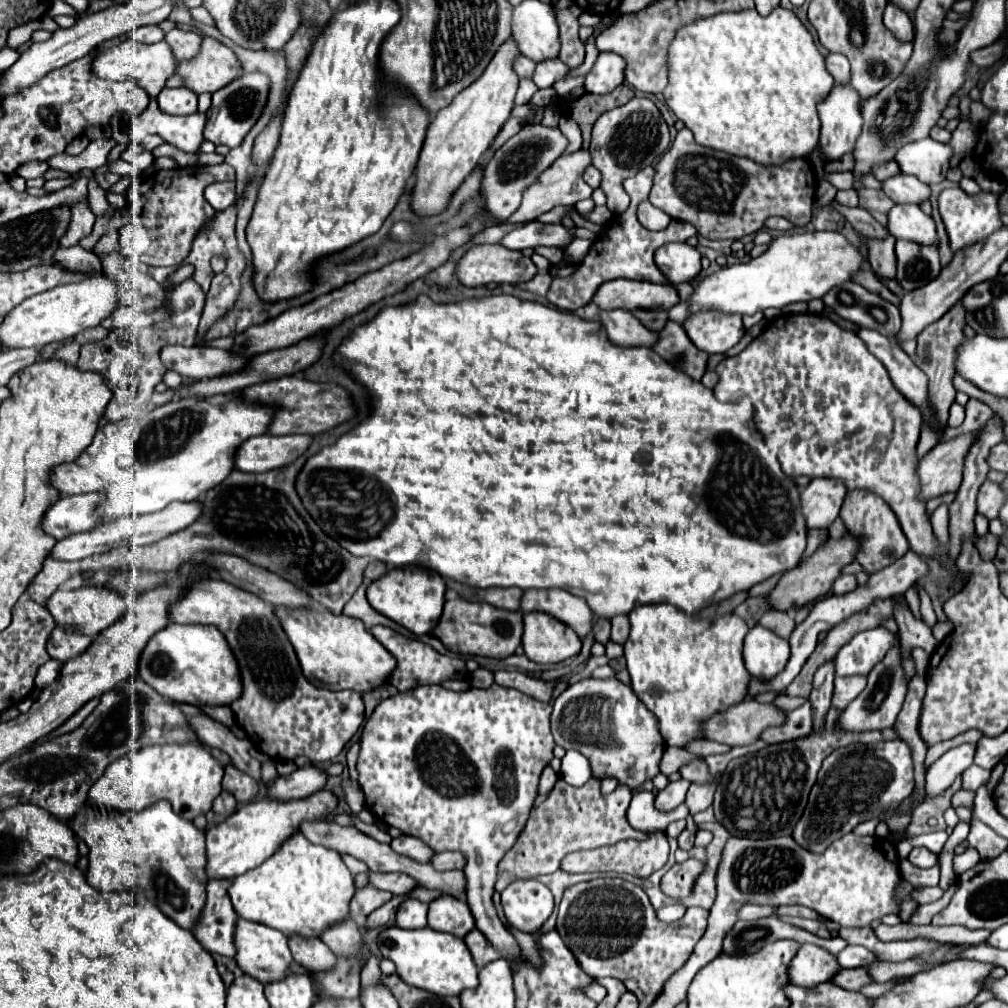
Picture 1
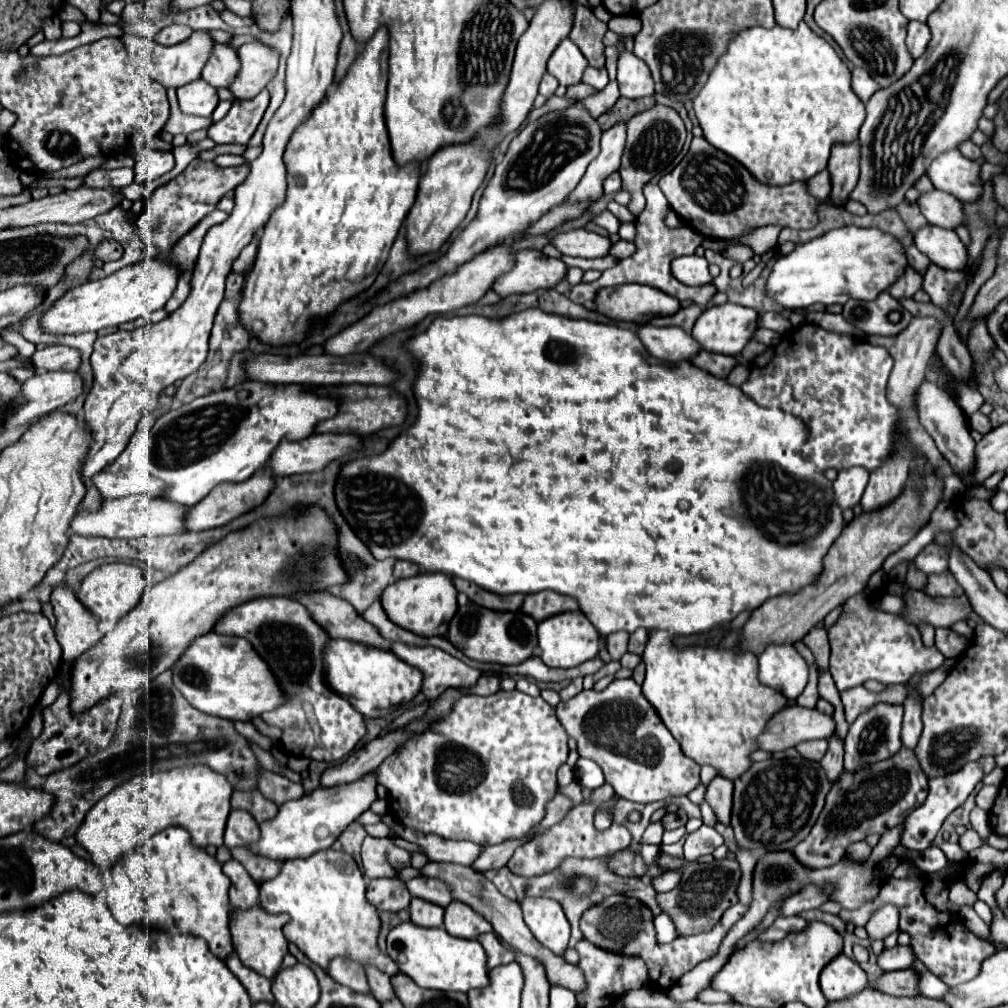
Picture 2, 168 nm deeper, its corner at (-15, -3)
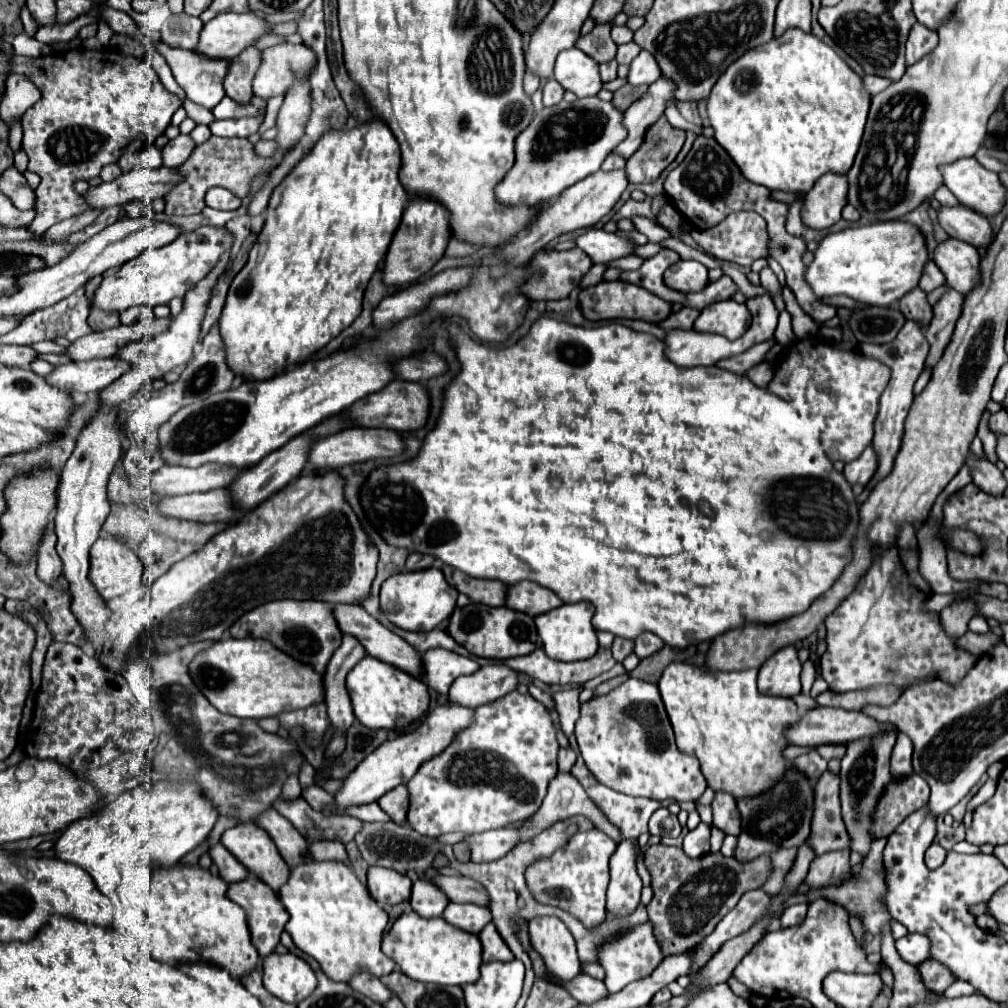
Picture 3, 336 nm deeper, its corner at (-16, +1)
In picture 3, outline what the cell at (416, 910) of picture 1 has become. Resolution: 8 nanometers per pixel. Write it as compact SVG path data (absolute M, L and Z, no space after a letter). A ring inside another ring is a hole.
M418 878L412 886L410 904L412 910L422 918L438 918L448 906L448 898L432 882L428 882L426 878Z

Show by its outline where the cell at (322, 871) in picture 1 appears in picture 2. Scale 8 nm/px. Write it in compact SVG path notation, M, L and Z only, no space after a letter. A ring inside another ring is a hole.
M329 848L307 858L287 860L273 880L261 884L259 904L271 914L289 914L291 920L283 926L285 938L323 970L329 968L333 958L341 956L395 976L399 972L397 964L381 954L377 946L381 920L377 908L367 902L365 888L365 878L355 860Z

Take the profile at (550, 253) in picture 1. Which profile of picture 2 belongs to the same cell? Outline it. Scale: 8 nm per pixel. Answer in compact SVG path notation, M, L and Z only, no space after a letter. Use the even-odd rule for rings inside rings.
M562 255L560 258L563 260L563 262L565 262L565 264L567 264L568 267L578 267L584 272L588 270L598 270L603 272L603 270L607 270L607 268L611 268L611 266L615 266L615 264L619 262L615 256L607 256L607 258L585 259Z

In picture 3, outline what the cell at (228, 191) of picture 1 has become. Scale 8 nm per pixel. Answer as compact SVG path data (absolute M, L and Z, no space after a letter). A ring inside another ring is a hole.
M212 188L206 194L206 206L216 210L238 210L242 206L242 200L224 188Z

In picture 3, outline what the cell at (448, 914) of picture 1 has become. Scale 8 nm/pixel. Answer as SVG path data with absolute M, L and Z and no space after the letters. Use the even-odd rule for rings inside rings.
M450 902L442 914L442 918L470 934L478 934L488 922L492 922L492 914L488 906L478 906L478 904L456 904Z

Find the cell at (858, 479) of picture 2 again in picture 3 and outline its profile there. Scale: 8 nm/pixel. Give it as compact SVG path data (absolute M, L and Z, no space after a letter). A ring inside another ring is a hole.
M872 446L866 448L858 460L852 460L844 466L844 478L848 480L848 484L866 486L874 476L874 472L876 472L876 454Z

